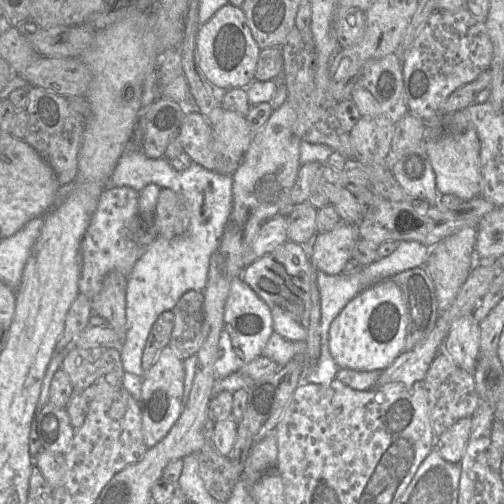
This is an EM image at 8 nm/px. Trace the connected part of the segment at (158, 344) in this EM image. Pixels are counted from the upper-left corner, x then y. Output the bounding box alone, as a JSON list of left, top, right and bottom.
[142,311,175,374]

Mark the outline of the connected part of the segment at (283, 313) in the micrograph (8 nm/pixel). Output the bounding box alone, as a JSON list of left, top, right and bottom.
[242,241,311,341]

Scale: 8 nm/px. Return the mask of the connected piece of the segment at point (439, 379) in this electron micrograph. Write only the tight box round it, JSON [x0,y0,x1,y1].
[422,351,480,438]

